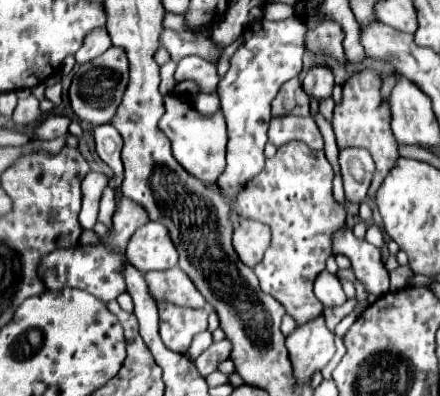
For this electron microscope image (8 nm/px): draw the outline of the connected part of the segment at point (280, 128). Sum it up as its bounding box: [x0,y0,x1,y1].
[268,117,323,149]

